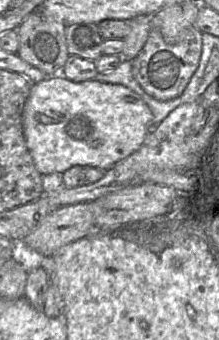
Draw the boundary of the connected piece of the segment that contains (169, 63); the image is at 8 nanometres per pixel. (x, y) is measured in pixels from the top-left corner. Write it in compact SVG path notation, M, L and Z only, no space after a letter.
M195 25L187 29L185 38L177 44L165 42L160 31L152 27L148 38L132 60L132 73L143 90L159 101L168 101L180 96L196 71L202 51L202 32Z

